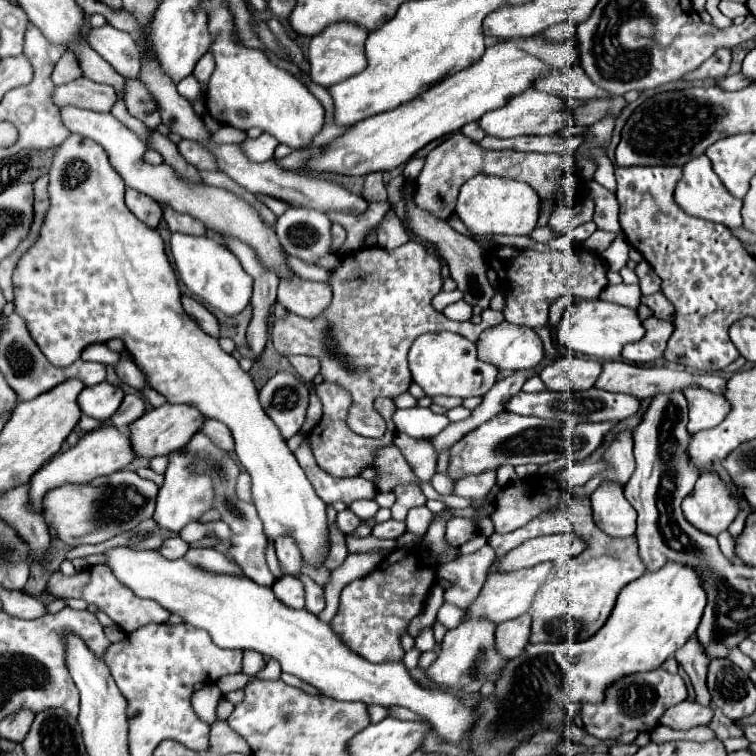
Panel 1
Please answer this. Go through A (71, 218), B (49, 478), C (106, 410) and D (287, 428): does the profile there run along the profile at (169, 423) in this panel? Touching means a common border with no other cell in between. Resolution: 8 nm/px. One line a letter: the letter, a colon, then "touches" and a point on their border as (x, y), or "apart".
A: touches (188, 403)
B: touches (131, 443)
C: apart
D: apart

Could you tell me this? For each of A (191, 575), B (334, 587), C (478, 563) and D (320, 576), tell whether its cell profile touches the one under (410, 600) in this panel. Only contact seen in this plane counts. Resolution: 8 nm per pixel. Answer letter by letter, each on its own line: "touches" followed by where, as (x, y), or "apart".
A: touches (357, 652)
B: touches (349, 582)
C: touches (438, 571)
D: apart

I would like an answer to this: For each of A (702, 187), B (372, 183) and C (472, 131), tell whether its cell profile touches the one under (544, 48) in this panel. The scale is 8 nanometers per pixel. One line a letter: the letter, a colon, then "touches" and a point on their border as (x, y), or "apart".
A: apart
B: touches (374, 171)
C: touches (466, 124)

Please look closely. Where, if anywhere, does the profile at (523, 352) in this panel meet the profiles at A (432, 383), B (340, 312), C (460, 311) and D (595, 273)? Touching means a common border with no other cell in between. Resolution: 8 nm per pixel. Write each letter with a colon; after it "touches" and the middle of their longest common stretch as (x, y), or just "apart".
A: touches (483, 360)
B: touches (487, 328)
C: apart
D: touches (518, 324)

